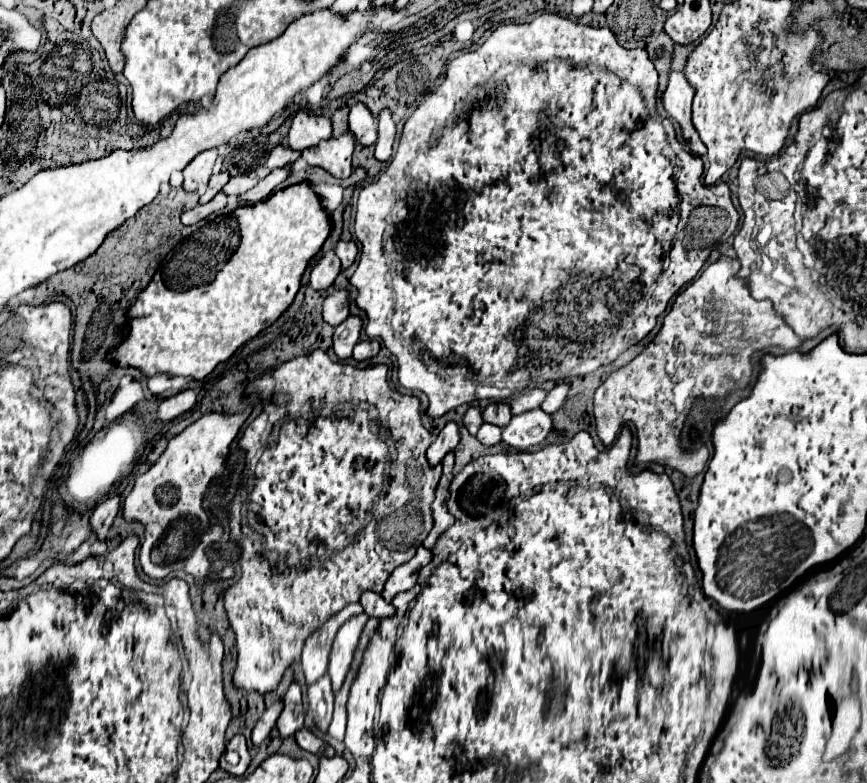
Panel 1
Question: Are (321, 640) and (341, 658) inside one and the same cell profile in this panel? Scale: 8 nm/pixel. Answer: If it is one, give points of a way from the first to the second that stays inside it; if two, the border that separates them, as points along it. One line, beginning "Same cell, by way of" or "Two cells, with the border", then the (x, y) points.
Two cells, with the border (328, 675), (330, 653), (337, 632), (347, 620), (363, 612)

